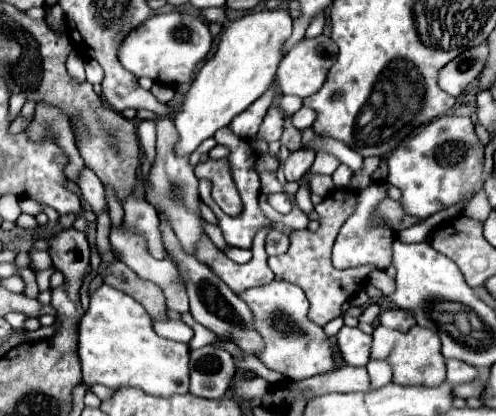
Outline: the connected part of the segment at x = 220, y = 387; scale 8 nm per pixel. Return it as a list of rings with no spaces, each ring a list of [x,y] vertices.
[[[214,346],[190,350],[190,394],[200,398],[222,398],[236,374],[232,356]]]

